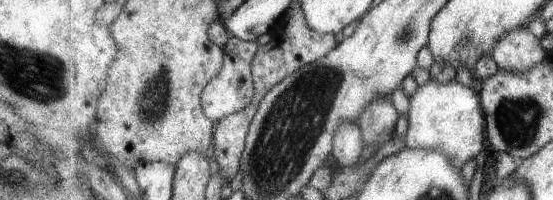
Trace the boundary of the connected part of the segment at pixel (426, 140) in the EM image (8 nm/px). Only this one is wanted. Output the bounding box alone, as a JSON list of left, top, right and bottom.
[407,78,488,169]

